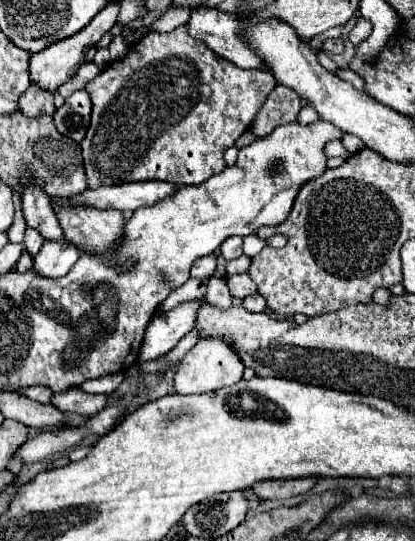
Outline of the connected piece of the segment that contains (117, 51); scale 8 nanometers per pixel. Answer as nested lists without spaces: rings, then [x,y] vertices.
[[[121,36],[113,38],[113,42],[109,44],[109,52],[111,52],[111,60],[119,60],[119,58],[123,58],[125,52],[127,52],[127,44],[125,44],[125,40],[123,40]]]

